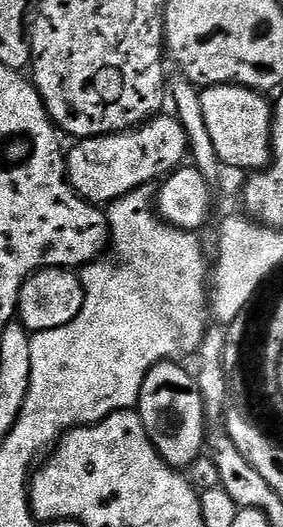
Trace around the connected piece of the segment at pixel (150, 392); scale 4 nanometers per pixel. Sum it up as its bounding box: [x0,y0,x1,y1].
[136,360,208,468]

